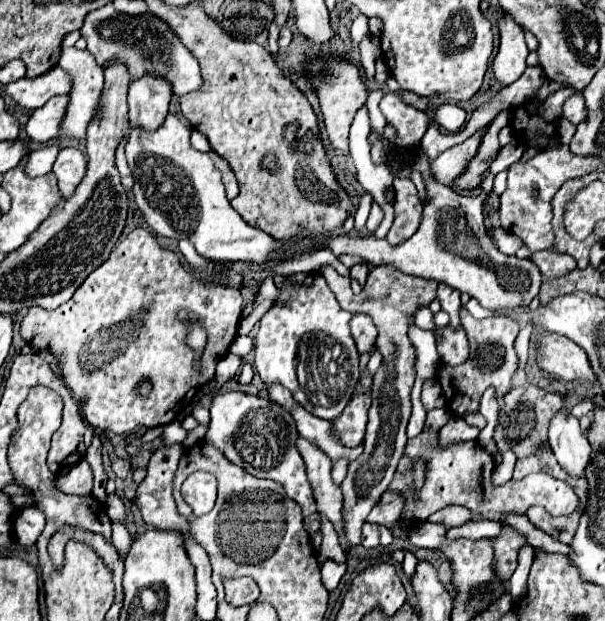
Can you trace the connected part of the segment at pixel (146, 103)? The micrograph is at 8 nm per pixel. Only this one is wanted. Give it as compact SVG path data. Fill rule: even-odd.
M143 77L129 87L129 125L155 131L167 117L171 85L163 77Z

